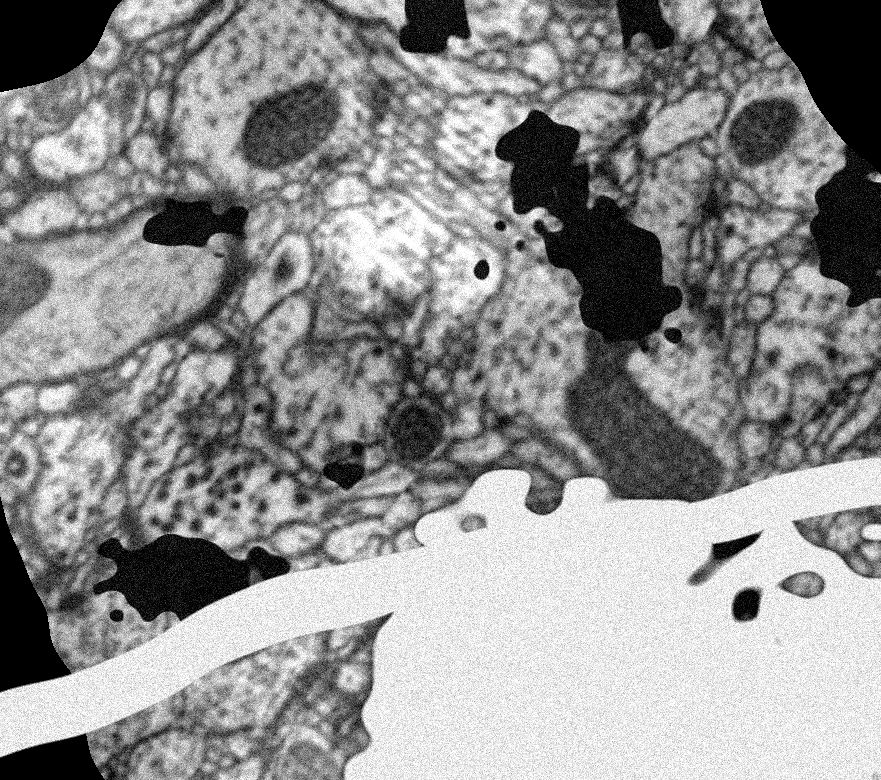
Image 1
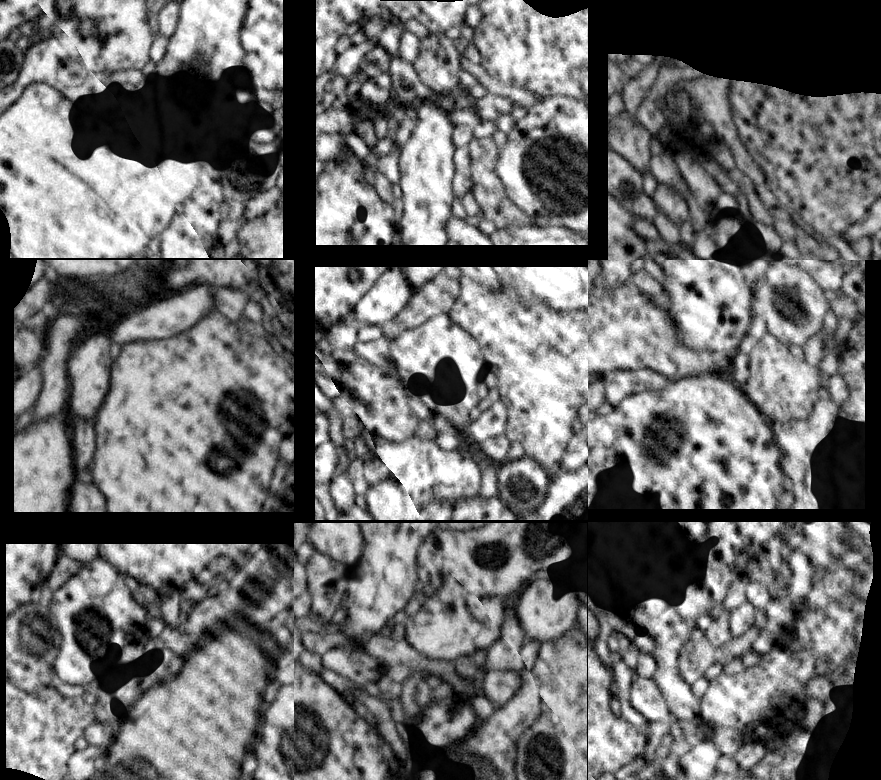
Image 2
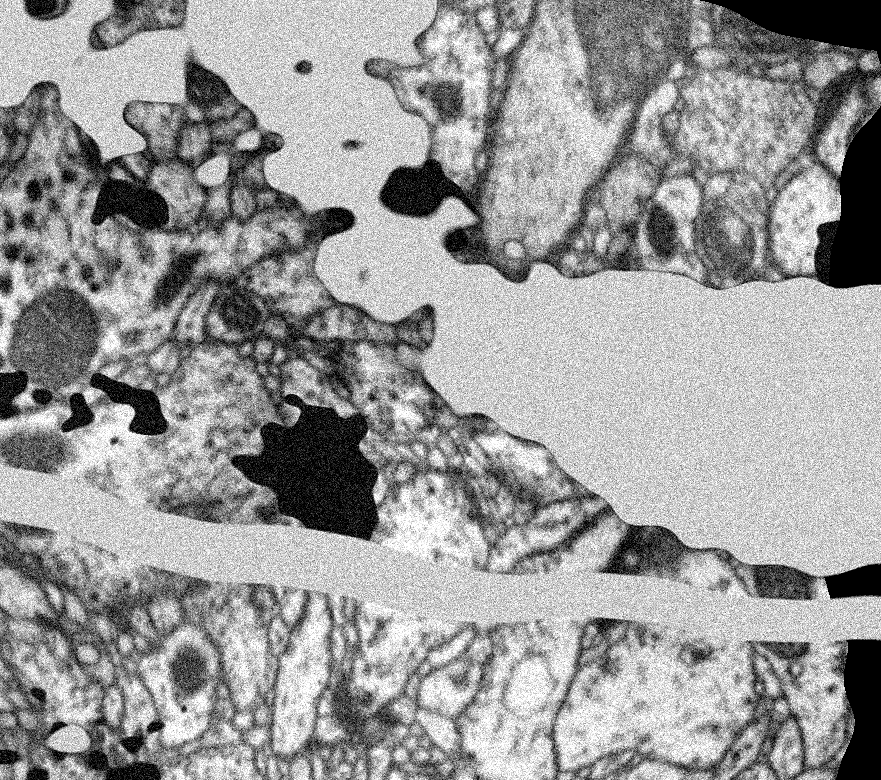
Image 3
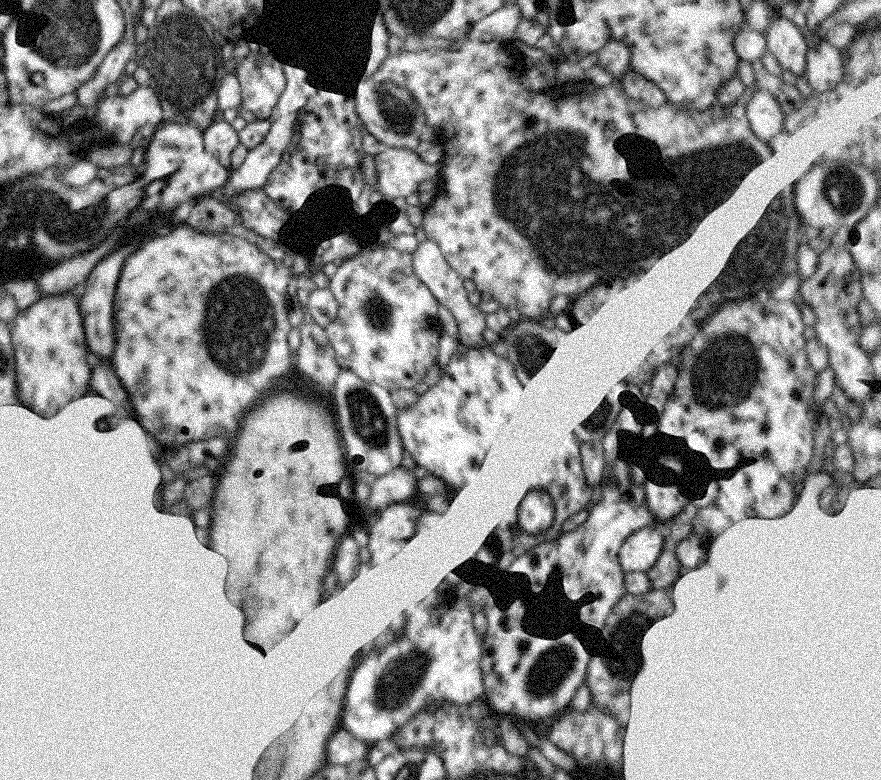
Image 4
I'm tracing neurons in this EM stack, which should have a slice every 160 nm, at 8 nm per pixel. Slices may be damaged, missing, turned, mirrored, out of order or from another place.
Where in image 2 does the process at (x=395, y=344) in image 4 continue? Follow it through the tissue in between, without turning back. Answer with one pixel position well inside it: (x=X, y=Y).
(x=374, y=398)

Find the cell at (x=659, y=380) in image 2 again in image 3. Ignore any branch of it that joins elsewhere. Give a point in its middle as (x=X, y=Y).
(x=91, y=394)

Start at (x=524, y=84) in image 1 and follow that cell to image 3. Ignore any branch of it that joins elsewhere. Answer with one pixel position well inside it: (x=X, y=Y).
(x=547, y=526)

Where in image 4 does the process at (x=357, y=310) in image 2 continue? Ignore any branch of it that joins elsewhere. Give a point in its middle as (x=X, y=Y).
(x=401, y=173)

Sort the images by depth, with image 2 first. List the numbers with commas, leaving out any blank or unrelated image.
2, 3, 1, 4

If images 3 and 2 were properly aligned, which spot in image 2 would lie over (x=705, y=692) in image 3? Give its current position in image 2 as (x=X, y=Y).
(x=49, y=171)

